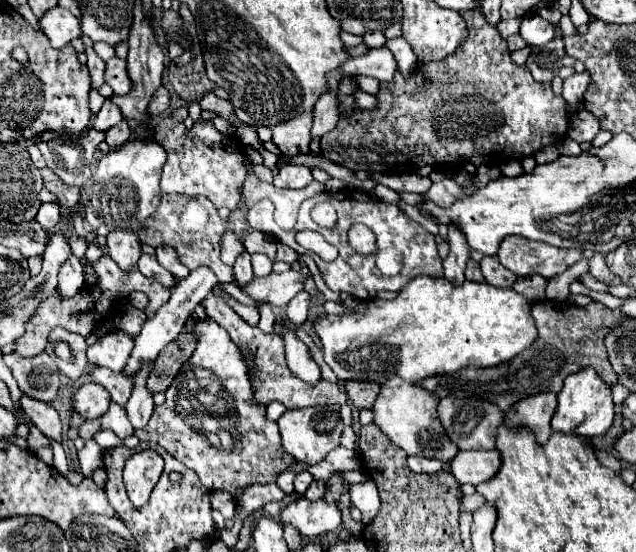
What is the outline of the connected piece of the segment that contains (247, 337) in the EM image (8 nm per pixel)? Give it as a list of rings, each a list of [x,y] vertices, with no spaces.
[[[210,291],[202,299],[202,307],[210,319],[214,319],[218,325],[222,325],[228,331],[232,341],[238,347],[240,347],[240,343],[244,343],[244,347],[248,347],[248,351],[254,353],[256,359],[254,359],[254,371],[250,373],[250,381],[252,381],[254,397],[260,405],[280,401],[288,409],[304,409],[304,407],[312,407],[312,405],[344,405],[348,401],[346,391],[342,391],[338,385],[334,385],[330,381],[320,383],[320,387],[308,387],[308,383],[304,383],[302,379],[292,377],[292,373],[288,371],[288,365],[284,363],[284,343],[282,343],[280,335],[278,333],[266,335],[258,327],[250,327],[244,319],[240,319],[234,313],[234,309],[226,303],[226,299],[222,295],[216,295],[214,291]]]

